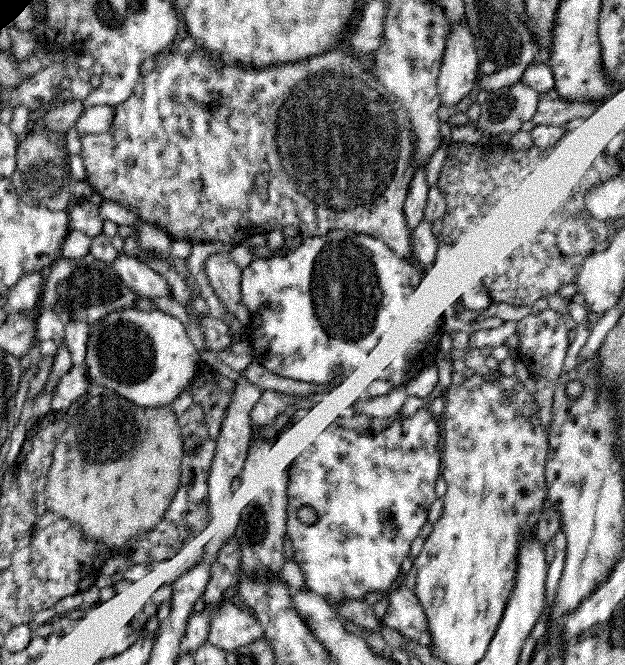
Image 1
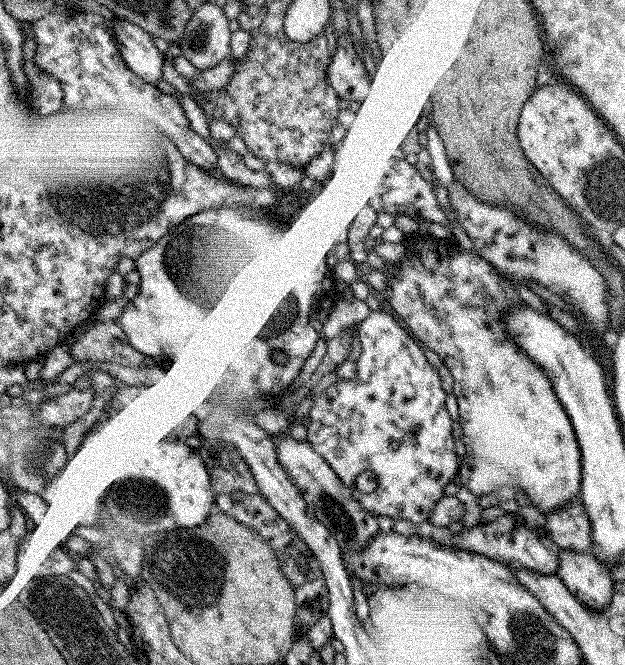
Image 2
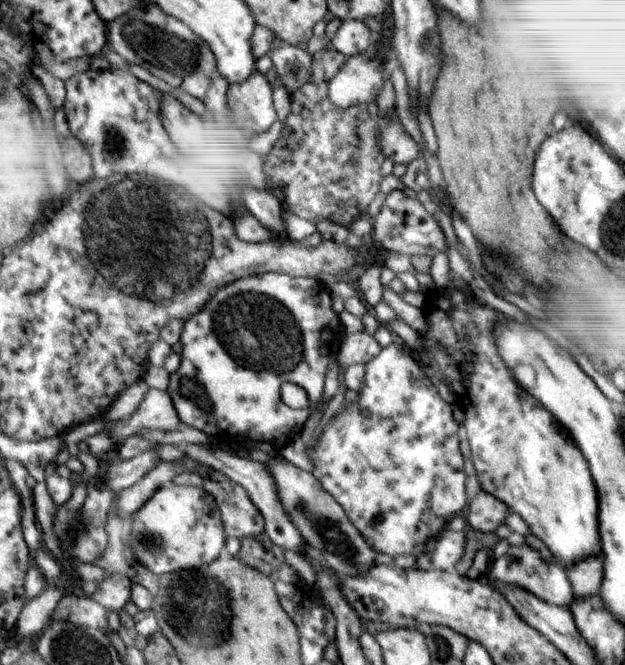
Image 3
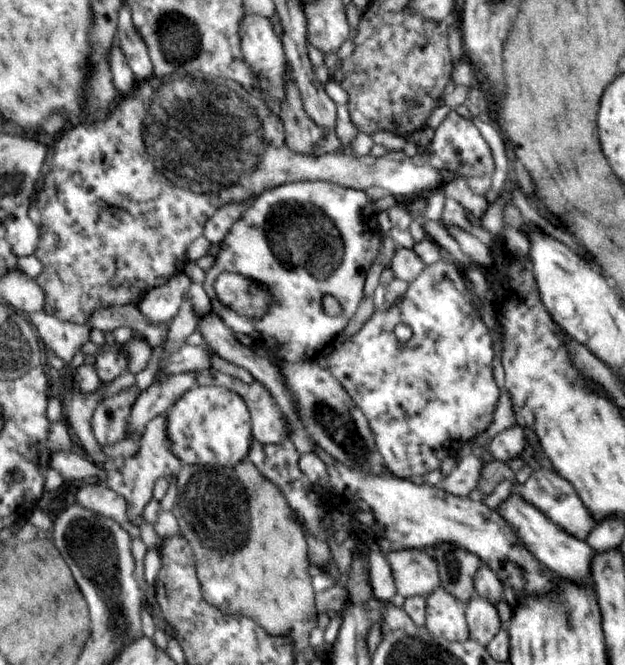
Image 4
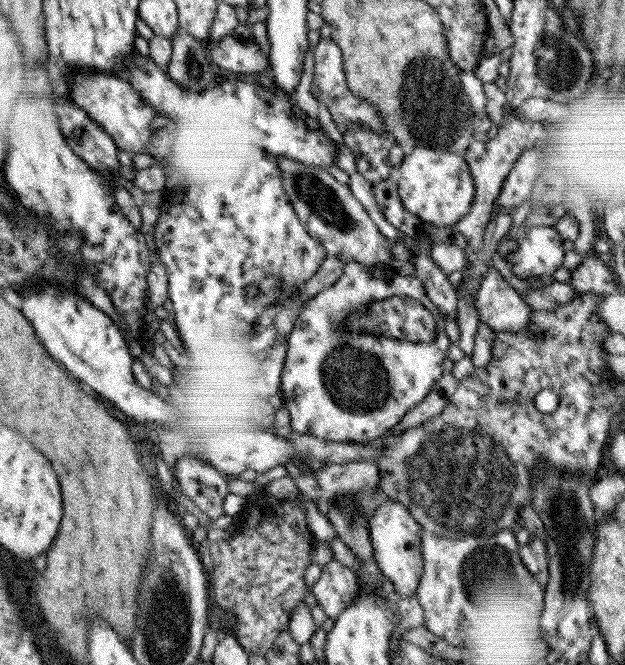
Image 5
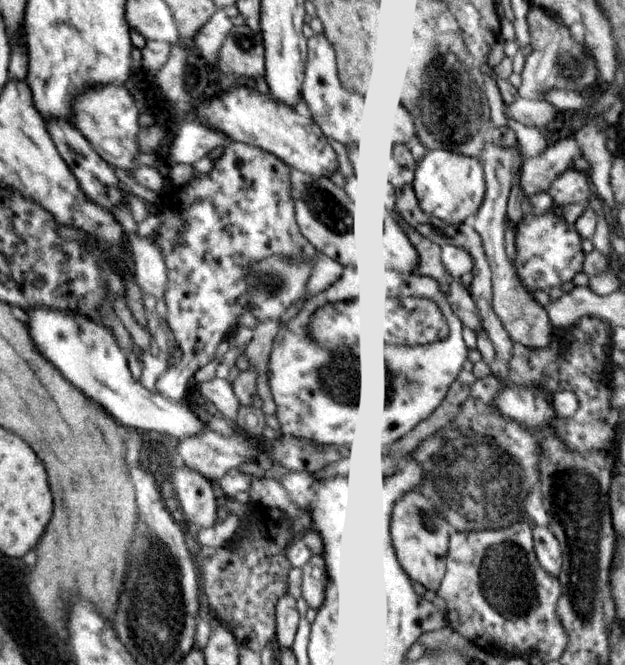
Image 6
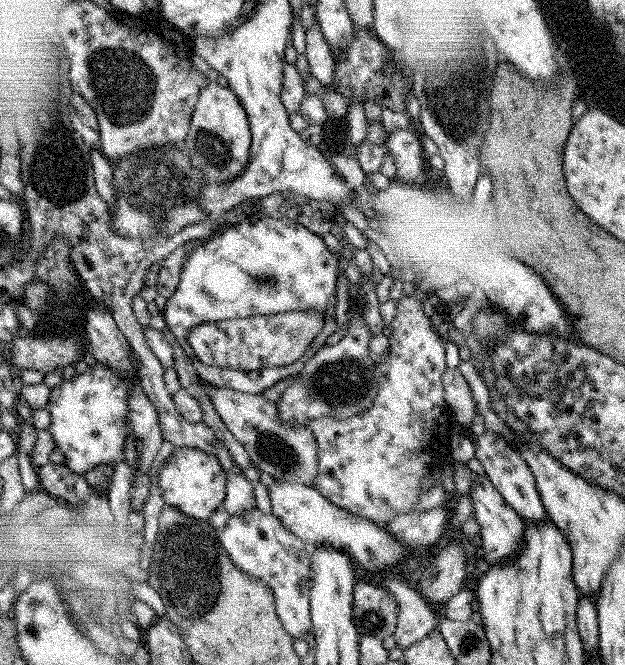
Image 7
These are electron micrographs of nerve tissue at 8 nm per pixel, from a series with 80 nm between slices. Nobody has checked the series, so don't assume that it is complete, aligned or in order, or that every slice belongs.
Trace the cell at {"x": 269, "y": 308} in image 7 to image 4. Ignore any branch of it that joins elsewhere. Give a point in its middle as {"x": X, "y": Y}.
{"x": 309, "y": 238}

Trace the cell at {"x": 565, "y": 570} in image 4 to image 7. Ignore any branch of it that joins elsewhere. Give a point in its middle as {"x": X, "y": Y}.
{"x": 501, "y": 528}

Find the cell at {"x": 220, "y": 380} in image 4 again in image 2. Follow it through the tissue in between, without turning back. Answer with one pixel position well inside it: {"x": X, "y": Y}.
{"x": 230, "y": 473}

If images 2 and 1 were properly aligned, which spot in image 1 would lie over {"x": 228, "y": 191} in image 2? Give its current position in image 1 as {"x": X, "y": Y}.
{"x": 406, "y": 238}

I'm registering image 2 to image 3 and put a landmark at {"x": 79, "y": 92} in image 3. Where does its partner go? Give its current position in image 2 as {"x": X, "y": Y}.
{"x": 43, "y": 32}

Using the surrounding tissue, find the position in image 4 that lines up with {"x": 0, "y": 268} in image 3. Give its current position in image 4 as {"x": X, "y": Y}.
{"x": 56, "y": 150}

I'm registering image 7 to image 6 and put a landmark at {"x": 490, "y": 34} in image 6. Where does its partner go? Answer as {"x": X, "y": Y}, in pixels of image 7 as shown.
{"x": 152, "y": 633}

